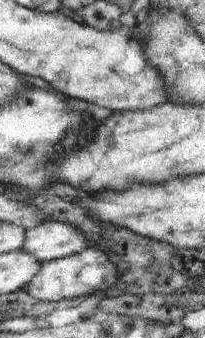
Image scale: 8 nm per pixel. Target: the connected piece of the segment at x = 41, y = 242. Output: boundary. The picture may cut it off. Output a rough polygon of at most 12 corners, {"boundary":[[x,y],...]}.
{"boundary":[[43,222],[26,231],[22,251],[40,263],[87,246],[83,232]]}

